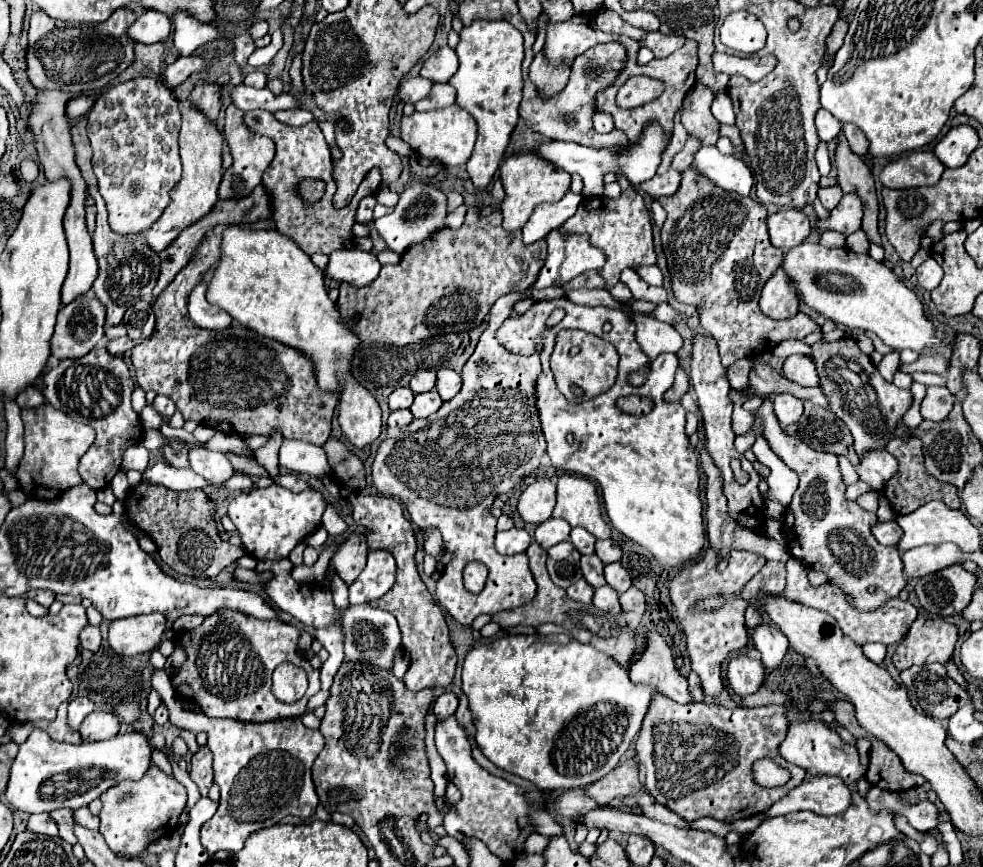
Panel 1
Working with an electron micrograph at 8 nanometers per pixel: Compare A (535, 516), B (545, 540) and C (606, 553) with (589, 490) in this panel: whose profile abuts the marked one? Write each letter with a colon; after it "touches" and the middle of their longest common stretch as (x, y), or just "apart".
A: touches (555, 498)
B: touches (563, 520)
C: touches (603, 538)

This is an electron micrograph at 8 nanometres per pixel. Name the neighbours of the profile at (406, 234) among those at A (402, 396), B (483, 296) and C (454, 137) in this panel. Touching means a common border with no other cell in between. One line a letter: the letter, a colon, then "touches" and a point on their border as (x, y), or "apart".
A: apart
B: touches (423, 239)
C: touches (428, 158)

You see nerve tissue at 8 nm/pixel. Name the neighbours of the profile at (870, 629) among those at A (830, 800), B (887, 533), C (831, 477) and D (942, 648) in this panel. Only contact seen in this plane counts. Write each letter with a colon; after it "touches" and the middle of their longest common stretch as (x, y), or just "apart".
A: apart
B: apart
C: touches (853, 605)
D: touches (908, 631)

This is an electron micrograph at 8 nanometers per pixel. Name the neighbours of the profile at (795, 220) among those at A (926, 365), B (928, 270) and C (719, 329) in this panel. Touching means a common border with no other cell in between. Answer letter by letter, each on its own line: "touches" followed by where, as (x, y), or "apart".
A: apart
B: apart
C: touches (769, 237)

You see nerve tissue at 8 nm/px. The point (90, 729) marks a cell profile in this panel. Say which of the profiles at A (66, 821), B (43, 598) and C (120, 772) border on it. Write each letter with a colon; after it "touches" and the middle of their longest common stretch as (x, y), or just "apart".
A: apart
B: apart
C: touches (100, 740)

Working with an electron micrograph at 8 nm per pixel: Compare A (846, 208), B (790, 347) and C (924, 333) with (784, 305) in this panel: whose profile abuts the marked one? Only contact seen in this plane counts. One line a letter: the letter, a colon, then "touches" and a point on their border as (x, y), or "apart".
A: apart
B: apart
C: touches (789, 284)

